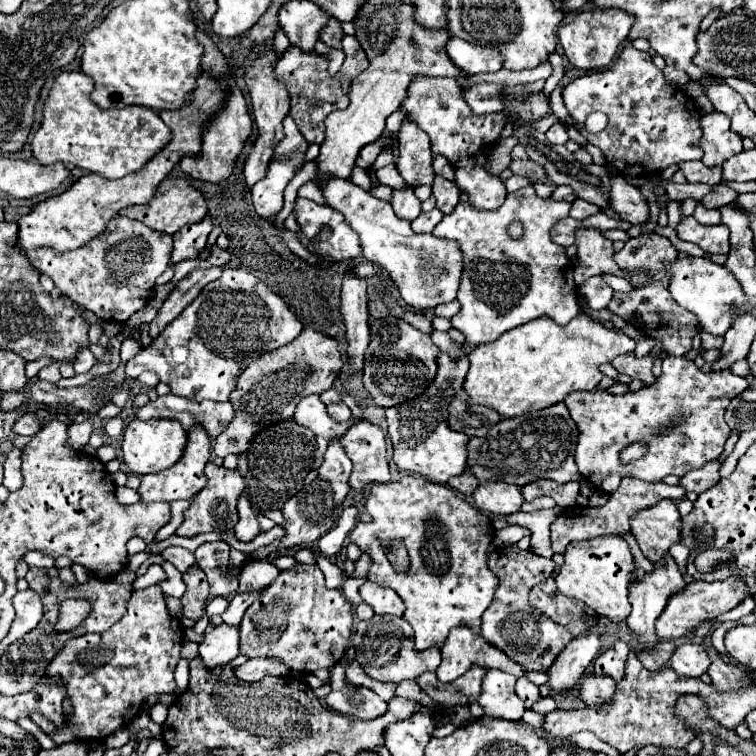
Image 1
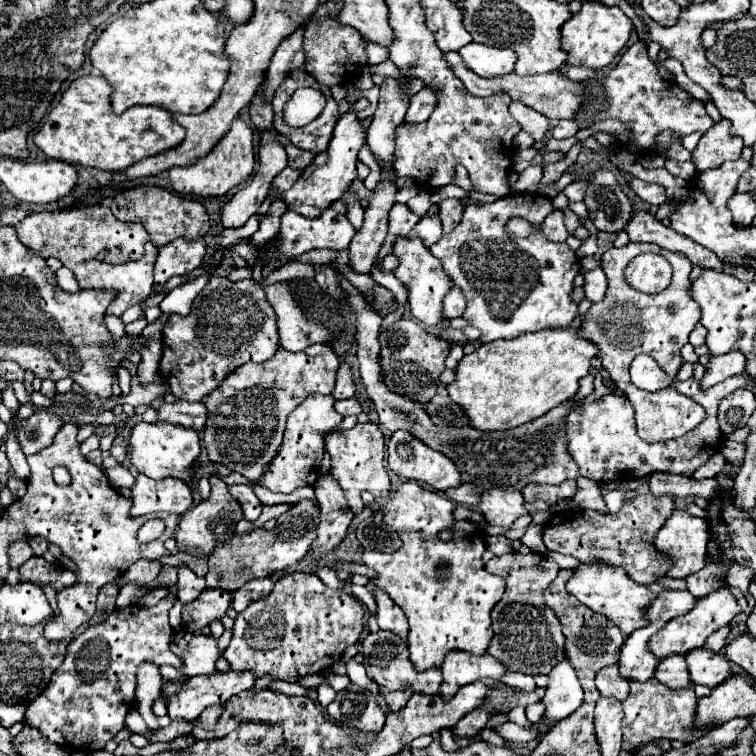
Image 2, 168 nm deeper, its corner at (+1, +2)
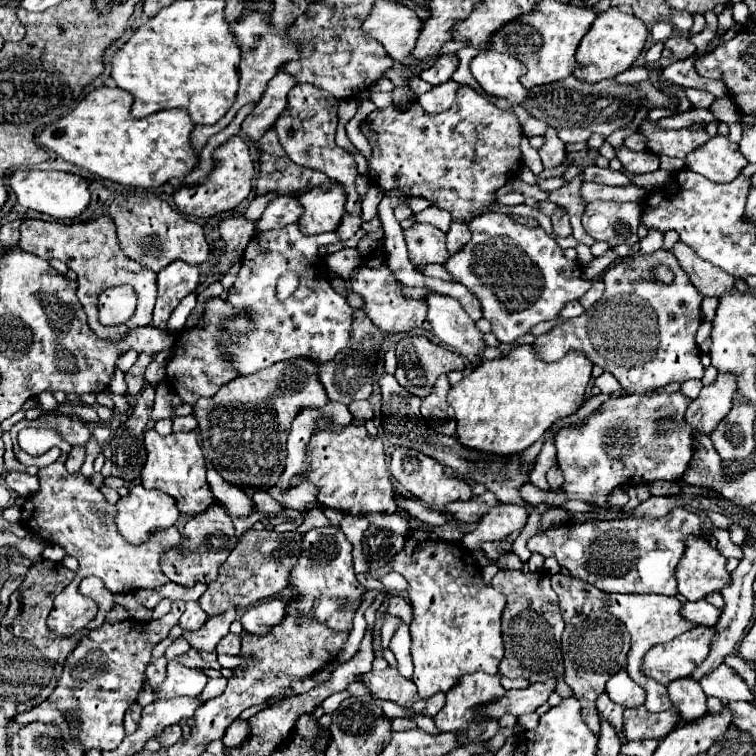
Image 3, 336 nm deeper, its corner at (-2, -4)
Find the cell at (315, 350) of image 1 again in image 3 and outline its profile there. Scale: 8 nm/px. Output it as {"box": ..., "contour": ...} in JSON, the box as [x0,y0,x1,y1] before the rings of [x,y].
{"box":[193,357,329,495],"contour":[[[307,357],[279,361],[253,375],[237,377],[223,385],[217,395],[195,403],[193,415],[199,421],[203,455],[225,481],[237,483],[249,495],[255,489],[269,489],[279,481],[285,469],[285,441],[291,421],[301,409],[323,407],[329,401],[317,373],[321,365]]]}

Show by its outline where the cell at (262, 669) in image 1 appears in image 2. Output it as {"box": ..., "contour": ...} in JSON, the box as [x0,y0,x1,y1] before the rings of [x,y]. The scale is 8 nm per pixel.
{"box":[166,673,254,721],"contour":[[[212,673],[212,675],[198,675],[190,677],[182,689],[174,695],[166,697],[168,717],[170,719],[184,719],[194,721],[198,715],[216,703],[228,701],[232,695],[238,695],[246,689],[252,689],[254,673]]]}

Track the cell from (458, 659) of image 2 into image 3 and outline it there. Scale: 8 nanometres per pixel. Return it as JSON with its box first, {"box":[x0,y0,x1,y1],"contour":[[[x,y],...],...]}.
{"box":[433,673,505,743],"contour":[[[467,673],[459,679],[459,683],[447,691],[447,701],[445,701],[445,707],[433,717],[439,733],[445,733],[445,731],[465,731],[467,737],[465,737],[465,743],[481,743],[492,738],[494,735],[487,731],[488,721],[475,721],[475,707],[481,705],[481,703],[489,703],[489,699],[497,699],[501,695],[505,695],[505,689],[503,685],[499,683],[501,675],[485,675],[485,673]]]}

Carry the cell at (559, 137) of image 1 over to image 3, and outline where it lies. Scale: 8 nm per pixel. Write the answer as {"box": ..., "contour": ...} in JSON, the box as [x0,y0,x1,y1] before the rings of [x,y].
{"box":[557,129,591,143],"contour":[[[559,129],[557,135],[563,143],[577,143],[577,141],[587,141],[591,137],[591,131],[585,131],[585,129]]]}

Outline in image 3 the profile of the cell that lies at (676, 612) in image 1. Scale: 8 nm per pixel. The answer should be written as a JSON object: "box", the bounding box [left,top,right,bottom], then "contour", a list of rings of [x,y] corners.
{"box":[643,625,715,685],"contour":[[[697,625],[677,639],[651,647],[643,659],[643,673],[663,685],[679,677],[689,677],[709,655],[715,637],[715,627]]]}

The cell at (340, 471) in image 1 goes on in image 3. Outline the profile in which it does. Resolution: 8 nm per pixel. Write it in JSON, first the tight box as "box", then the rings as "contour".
{"box":[291,527,365,631],"contour":[[[317,527],[305,533],[305,545],[301,559],[297,567],[293,569],[293,579],[291,587],[295,589],[295,599],[297,607],[305,611],[305,615],[313,615],[317,619],[323,619],[323,623],[329,623],[333,629],[343,629],[349,631],[353,625],[353,611],[345,611],[345,603],[353,603],[355,607],[359,605],[365,589],[359,585],[355,571],[353,571],[353,561],[351,561],[351,551],[353,545],[345,537],[341,527]]]}

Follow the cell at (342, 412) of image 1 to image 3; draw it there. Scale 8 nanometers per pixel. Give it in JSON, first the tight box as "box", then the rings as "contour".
{"box":[349,401,373,421],"contour":[[[355,401],[355,403],[349,405],[349,411],[355,419],[361,419],[361,421],[373,419],[373,409],[371,409],[369,401]]]}

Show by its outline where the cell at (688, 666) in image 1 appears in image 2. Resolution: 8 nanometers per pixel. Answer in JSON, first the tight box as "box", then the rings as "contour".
{"box":[686,649,734,689],"contour":[[[694,649],[686,655],[690,677],[696,685],[704,685],[708,689],[714,689],[714,685],[720,685],[734,673],[728,659],[720,653],[706,651],[706,649]]]}

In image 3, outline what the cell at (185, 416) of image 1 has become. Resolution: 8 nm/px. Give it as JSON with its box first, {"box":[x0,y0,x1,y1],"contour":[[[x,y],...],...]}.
{"box":[173,415,197,431],"contour":[[[193,415],[173,417],[173,431],[193,431],[197,427],[197,419]]]}

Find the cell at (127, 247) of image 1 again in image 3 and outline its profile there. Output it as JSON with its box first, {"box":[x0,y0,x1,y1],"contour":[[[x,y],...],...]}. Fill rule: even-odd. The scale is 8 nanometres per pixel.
{"box":[19,215,157,339],"contour":[[[101,215],[91,221],[81,221],[81,223],[63,223],[63,221],[43,221],[43,219],[23,219],[21,227],[21,239],[19,247],[23,251],[35,253],[43,259],[59,259],[67,263],[71,271],[77,273],[77,297],[87,313],[89,327],[97,331],[101,339],[119,339],[125,335],[125,331],[141,325],[151,323],[155,299],[157,299],[157,273],[153,273],[149,267],[141,267],[137,261],[129,259],[121,247],[119,247],[119,237],[117,237],[117,227],[113,225],[113,219],[109,215]],[[113,285],[131,285],[137,295],[137,309],[133,317],[127,323],[115,325],[115,327],[105,327],[99,323],[97,317],[97,295]]]}

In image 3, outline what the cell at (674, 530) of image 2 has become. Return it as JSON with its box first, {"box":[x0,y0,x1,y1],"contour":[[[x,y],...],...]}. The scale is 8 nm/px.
{"box":[677,535,731,601],"contour":[[[689,535],[683,559],[677,565],[679,593],[689,601],[699,601],[711,591],[721,591],[731,581],[725,565],[727,559],[709,545],[705,535]]]}

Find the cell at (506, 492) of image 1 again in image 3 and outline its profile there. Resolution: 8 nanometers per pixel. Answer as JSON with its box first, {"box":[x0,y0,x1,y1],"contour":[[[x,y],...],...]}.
{"box":[463,503,529,551],"contour":[[[499,503],[481,517],[475,531],[471,531],[463,537],[463,545],[471,551],[481,549],[481,543],[485,543],[485,541],[497,541],[497,539],[507,537],[513,531],[523,529],[523,525],[527,523],[527,517],[529,517],[529,513],[525,507]]]}

